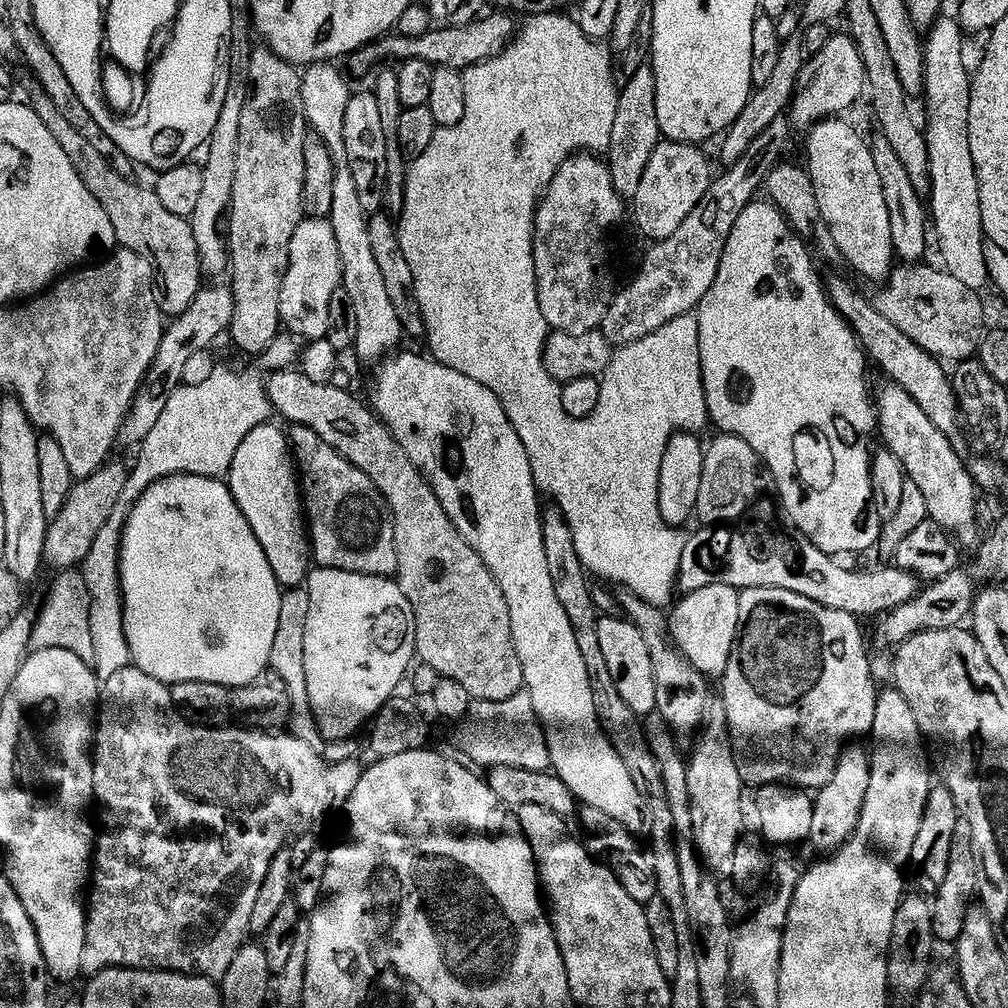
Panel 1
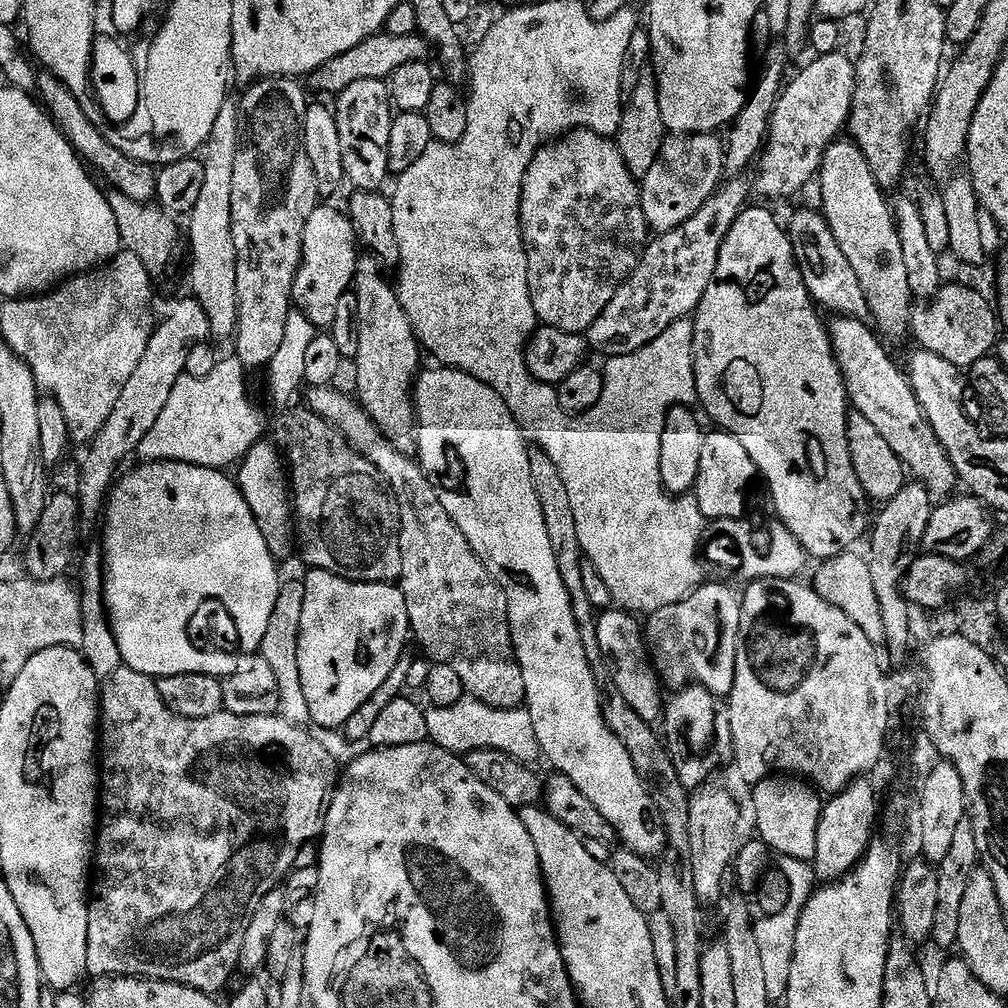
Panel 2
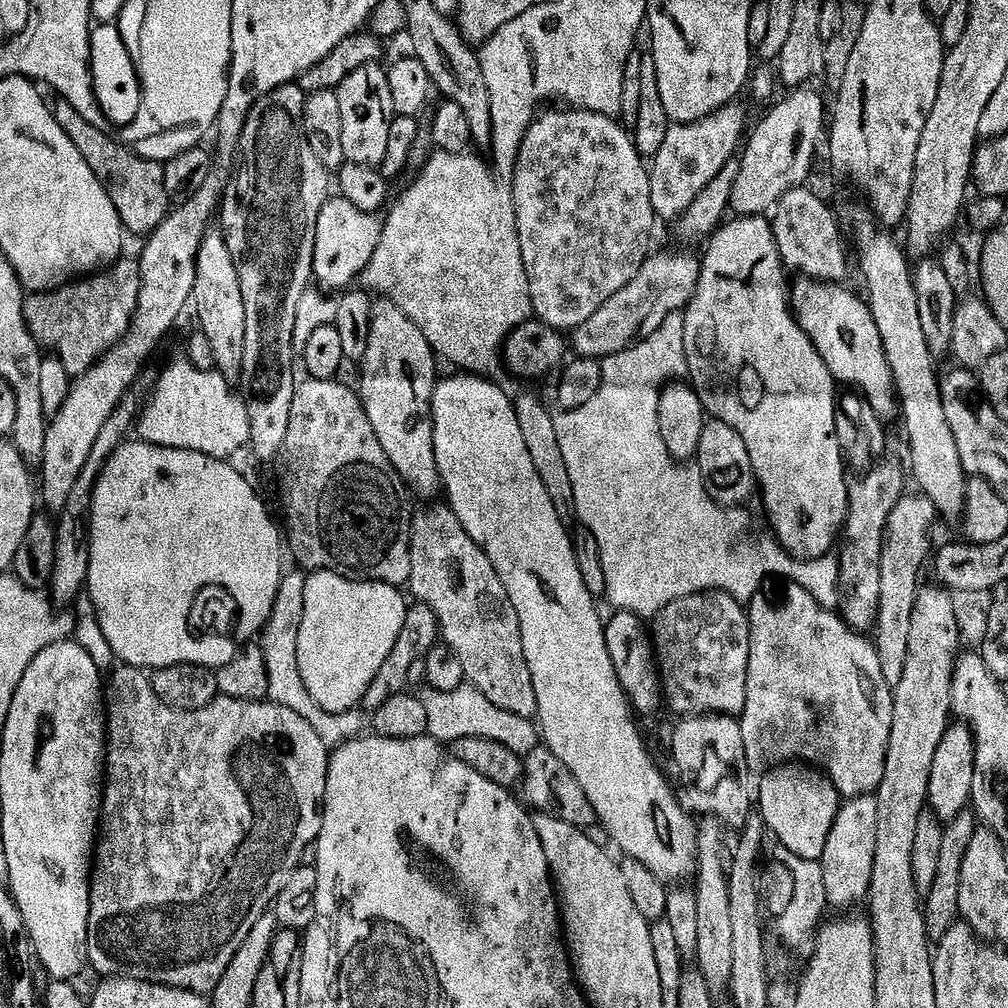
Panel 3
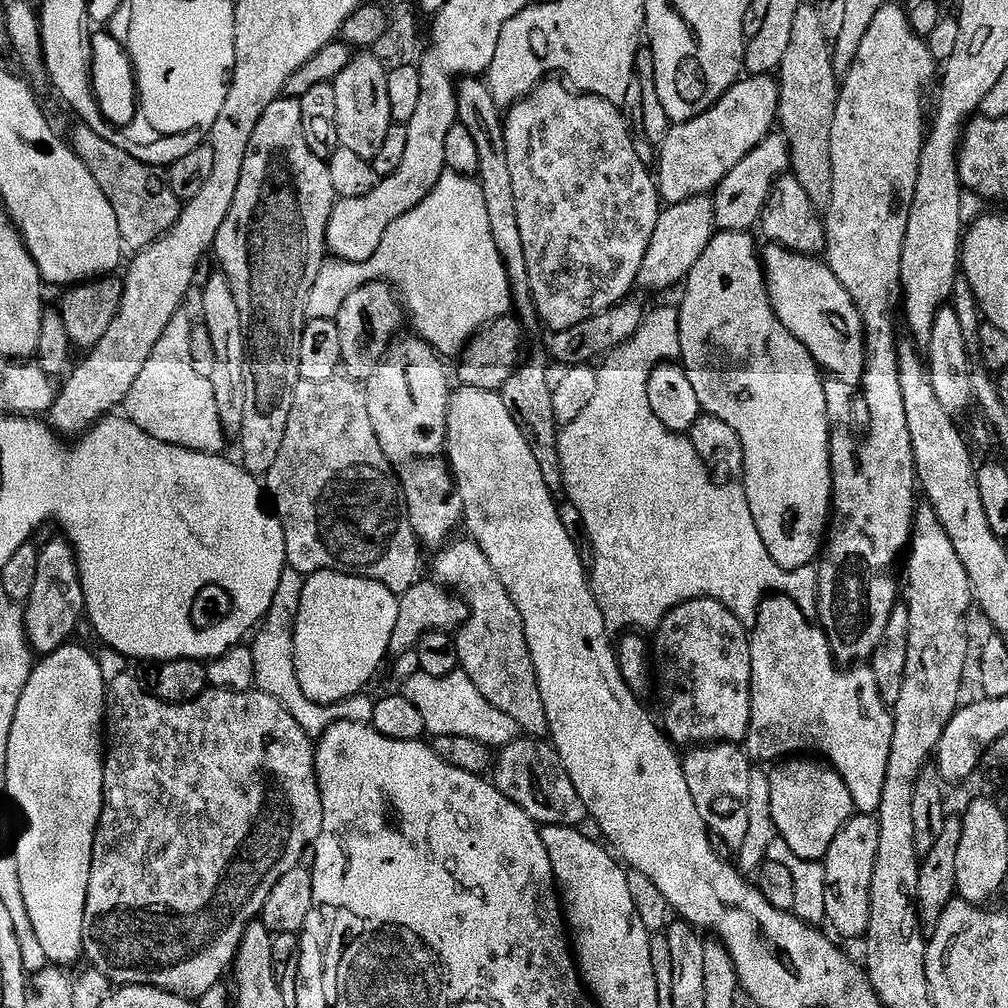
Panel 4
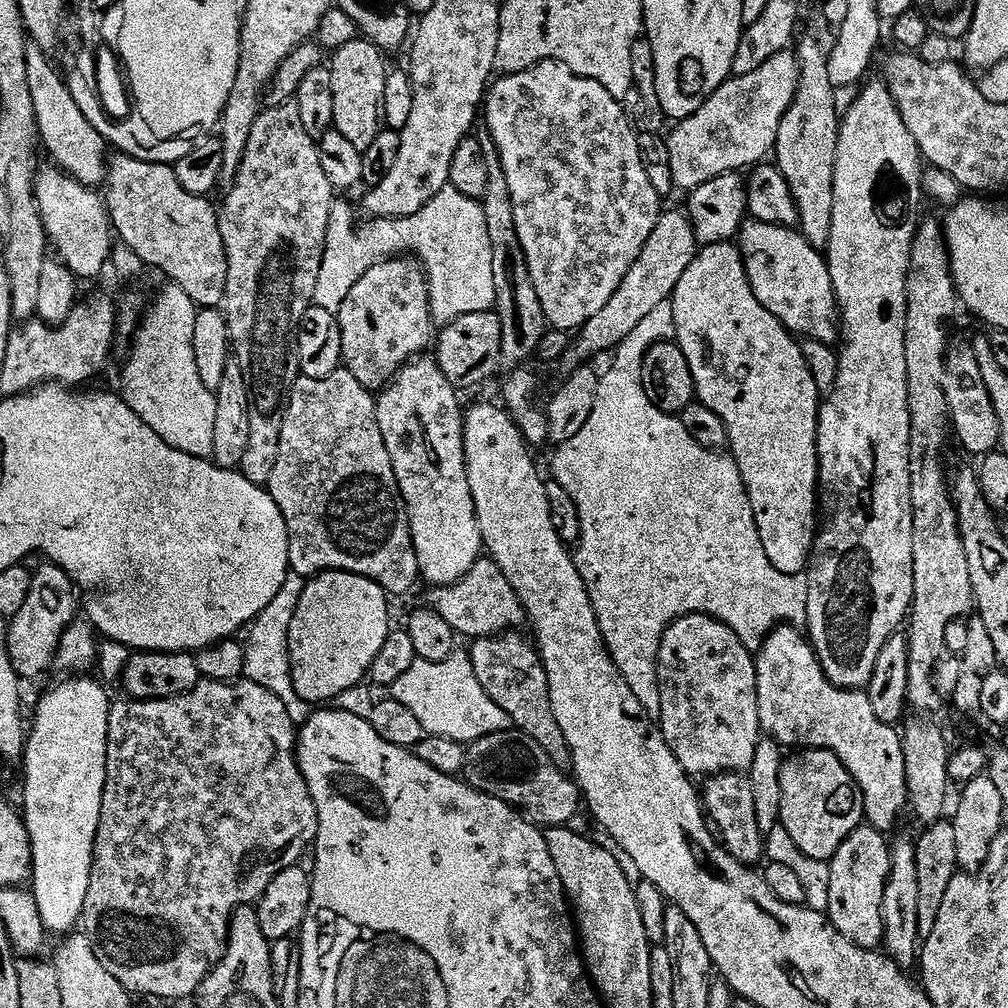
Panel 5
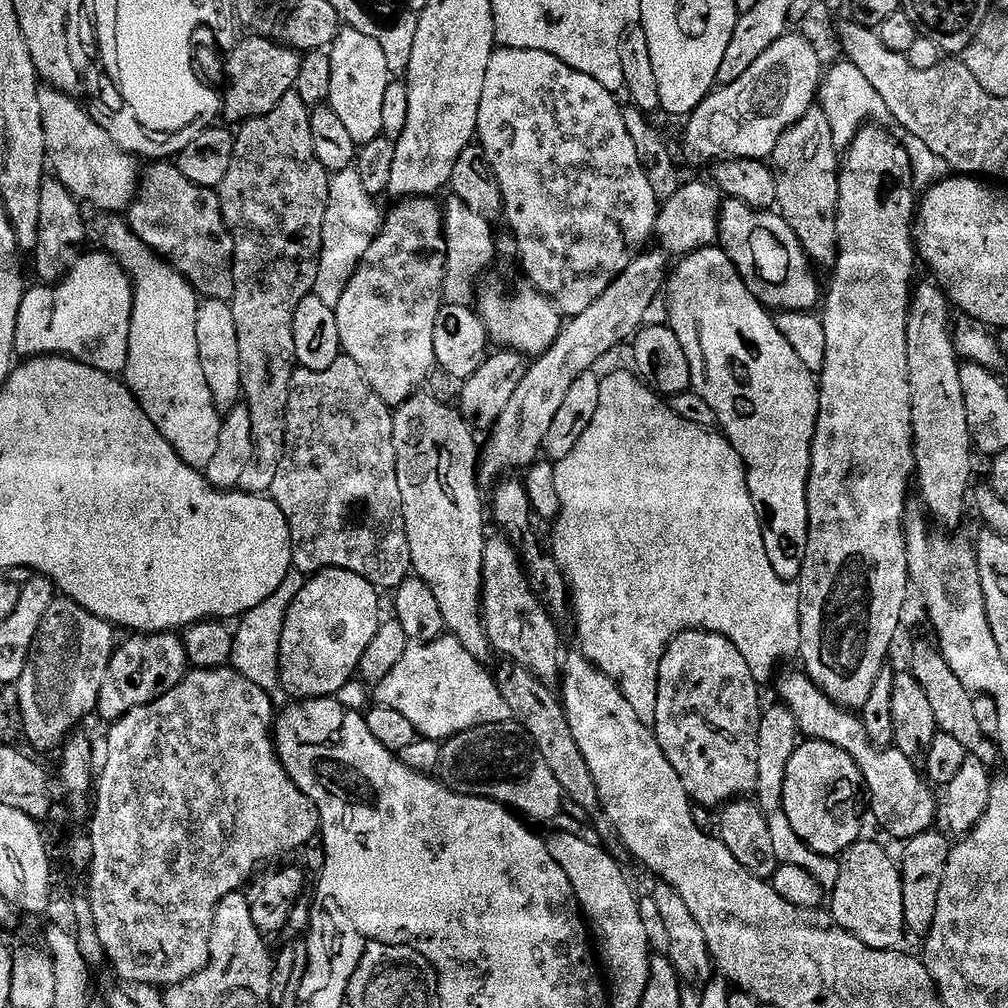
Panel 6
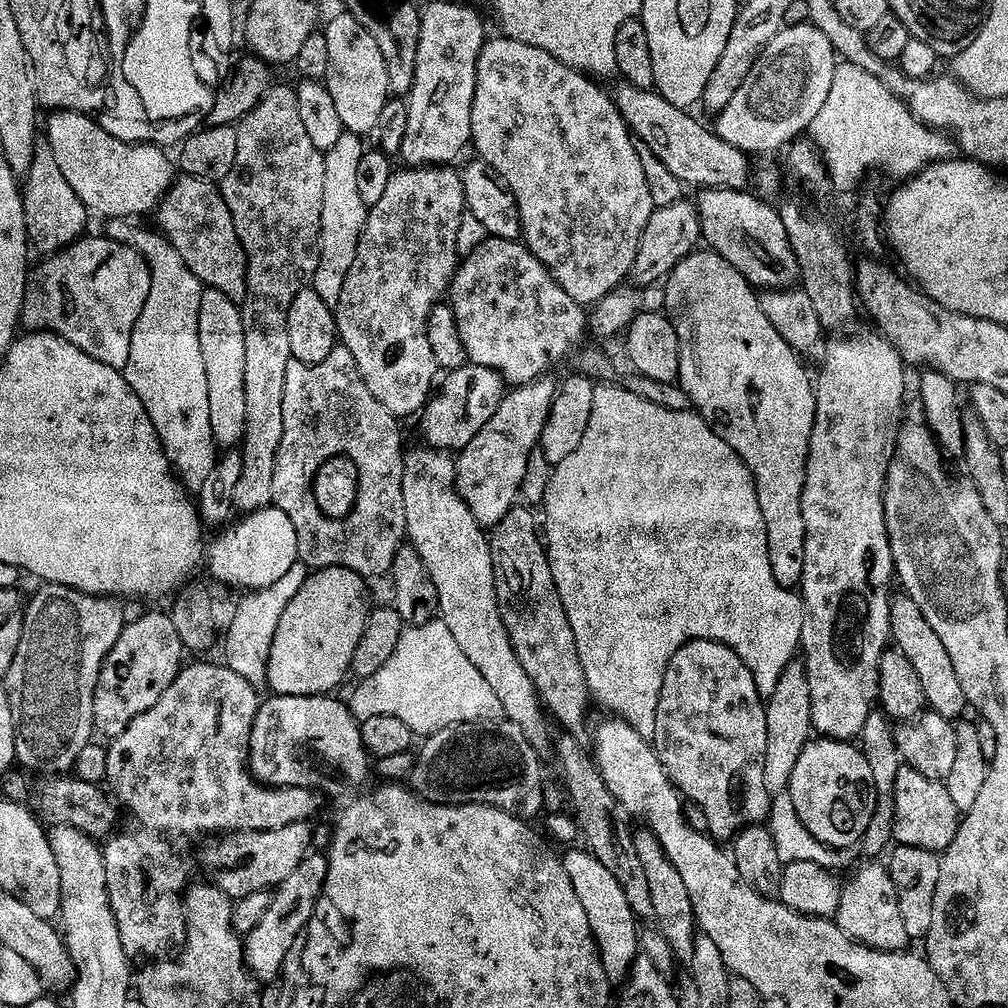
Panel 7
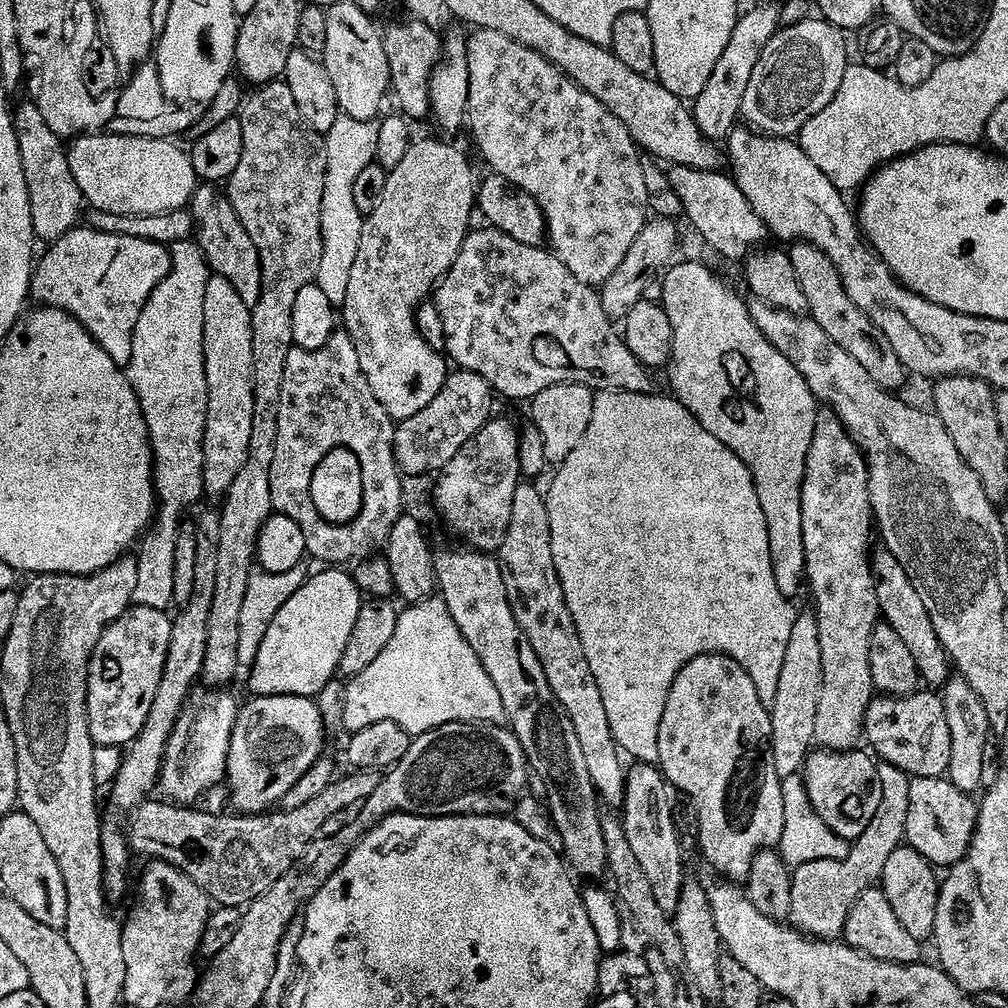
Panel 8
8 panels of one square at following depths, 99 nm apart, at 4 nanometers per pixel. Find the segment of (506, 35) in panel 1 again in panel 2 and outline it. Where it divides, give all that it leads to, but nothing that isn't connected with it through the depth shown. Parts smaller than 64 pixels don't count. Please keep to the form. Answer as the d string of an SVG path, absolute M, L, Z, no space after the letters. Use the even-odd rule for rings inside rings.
M381 30L376 35L358 42L358 46L346 50L346 54L338 54L338 58L330 58L330 62L326 62L317 72L307 77L306 84L313 93L325 92L326 95L332 96L331 98L336 98L350 86L354 86L354 82L387 81L394 74L394 70L406 66L406 62L427 61L428 51L430 51L428 41L419 34L398 38L387 30Z

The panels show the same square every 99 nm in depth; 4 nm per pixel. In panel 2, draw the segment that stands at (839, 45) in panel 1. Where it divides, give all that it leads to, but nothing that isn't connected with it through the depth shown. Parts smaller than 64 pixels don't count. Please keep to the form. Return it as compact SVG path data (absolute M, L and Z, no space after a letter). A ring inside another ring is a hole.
M837 50L825 56L817 55L812 61L784 85L780 101L768 123L768 139L758 157L760 173L754 176L754 188L770 199L784 200L787 196L796 196L820 171L824 160L824 151L845 131L848 116L852 113L854 90L856 89L856 66L843 52Z

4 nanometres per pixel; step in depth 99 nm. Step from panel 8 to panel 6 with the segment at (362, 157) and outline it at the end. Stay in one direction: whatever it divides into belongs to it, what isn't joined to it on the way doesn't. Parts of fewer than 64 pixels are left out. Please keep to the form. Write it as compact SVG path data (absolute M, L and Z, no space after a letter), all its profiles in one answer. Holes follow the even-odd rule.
M355 167L341 172L331 173L328 181L328 205L326 206L326 222L322 226L322 251L314 294L326 302L326 306L336 308L346 294L346 286L362 262L366 250L370 250L370 242L380 233L382 208L366 190L362 190L362 178L358 178Z

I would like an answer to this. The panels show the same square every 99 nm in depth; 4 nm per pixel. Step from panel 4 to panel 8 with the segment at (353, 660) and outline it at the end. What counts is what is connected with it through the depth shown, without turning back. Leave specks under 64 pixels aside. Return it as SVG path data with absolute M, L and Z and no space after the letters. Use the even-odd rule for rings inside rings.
M332 566L309 575L307 582L274 614L274 622L270 622L270 630L266 630L266 638L262 638L262 650L258 650L258 658L250 666L252 677L248 684L252 687L251 695L257 696L307 696L319 697L320 691L328 685L340 671L342 654L351 642L355 622L358 621L362 605L362 591L347 571Z

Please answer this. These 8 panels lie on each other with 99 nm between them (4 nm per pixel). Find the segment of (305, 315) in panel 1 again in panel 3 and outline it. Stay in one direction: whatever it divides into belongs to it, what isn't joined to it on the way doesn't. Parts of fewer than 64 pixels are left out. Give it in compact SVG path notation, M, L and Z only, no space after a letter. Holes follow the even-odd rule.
M343 198L328 199L322 206L322 214L318 214L318 226L314 234L313 281L328 294L336 294L355 285L366 266L370 266L370 258L374 258L374 250L382 238L383 229L379 215L360 212Z

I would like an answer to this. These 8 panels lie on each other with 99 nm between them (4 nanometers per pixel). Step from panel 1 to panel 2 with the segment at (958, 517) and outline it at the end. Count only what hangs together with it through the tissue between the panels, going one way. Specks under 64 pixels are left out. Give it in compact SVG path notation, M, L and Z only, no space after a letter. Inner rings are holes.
M847 318L833 320L828 324L832 353L836 355L844 375L851 407L860 411L857 412L859 419L873 425L882 434L883 440L894 450L907 471L928 491L929 496L951 497L958 488L956 471L942 442L938 442L930 422L924 417L905 369L892 361L891 354L884 349L885 341L871 327L868 329L865 321Z

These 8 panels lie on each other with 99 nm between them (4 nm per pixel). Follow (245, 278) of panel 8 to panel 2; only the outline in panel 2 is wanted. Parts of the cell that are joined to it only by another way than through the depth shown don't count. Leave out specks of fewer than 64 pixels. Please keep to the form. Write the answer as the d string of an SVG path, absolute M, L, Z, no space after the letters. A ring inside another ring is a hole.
M47 70L41 71L36 77L36 86L43 107L48 115L56 121L57 128L64 133L64 136L75 148L77 156L93 169L96 167L112 183L111 187L115 191L126 194L128 198L134 198L143 204L156 200L157 169L153 165L138 162L127 156L122 150L115 148L105 138L104 133L96 129L94 122L90 122L90 118L86 118L78 98L74 98L74 94L70 94L68 87L55 74Z

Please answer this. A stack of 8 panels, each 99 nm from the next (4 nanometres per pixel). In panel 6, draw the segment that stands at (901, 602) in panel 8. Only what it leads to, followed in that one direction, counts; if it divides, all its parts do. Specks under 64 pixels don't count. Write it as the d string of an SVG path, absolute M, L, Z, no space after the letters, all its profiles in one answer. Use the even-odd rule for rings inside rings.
M935 643L920 644L912 652L912 665L910 665L912 676L922 686L926 693L926 699L934 709L934 722L937 729L957 742L962 742L967 755L978 758L983 764L992 766L1000 760L1000 752L996 749L995 739L988 739L983 736L981 727L978 726L977 717L974 715L974 696L954 678L954 670L946 662L946 658L941 654L939 647Z

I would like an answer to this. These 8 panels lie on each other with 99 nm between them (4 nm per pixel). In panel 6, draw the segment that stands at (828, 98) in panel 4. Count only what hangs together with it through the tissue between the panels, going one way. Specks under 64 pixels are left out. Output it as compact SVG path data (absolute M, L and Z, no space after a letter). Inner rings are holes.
M813 106L800 121L782 133L778 146L774 146L772 151L770 167L774 174L774 182L778 186L778 215L787 222L790 230L794 230L798 242L802 242L809 260L817 269L834 269L838 258L838 194L842 156L834 146L834 134L830 134L830 118L826 118L823 108Z

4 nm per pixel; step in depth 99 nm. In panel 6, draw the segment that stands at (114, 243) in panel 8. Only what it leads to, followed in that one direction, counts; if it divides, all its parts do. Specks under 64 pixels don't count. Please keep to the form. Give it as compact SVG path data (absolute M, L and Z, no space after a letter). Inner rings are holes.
M103 250L85 251L77 260L76 265L55 284L37 283L37 288L29 287L22 298L22 306L18 306L18 326L14 330L15 355L20 358L31 358L34 356L68 356L79 364L90 366L94 370L102 370L106 374L119 377L126 370L126 362L130 354L130 318L134 310L134 294L132 293L132 279L126 274L126 270L113 256Z

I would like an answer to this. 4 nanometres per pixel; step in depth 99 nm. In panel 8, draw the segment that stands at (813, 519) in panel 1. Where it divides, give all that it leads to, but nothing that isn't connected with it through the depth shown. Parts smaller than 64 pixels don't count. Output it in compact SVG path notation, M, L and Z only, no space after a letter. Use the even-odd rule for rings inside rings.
M680 264L677 268L675 266L669 267L663 280L664 297L662 297L662 303L672 327L670 369L672 368L673 390L671 389L671 391L674 393L675 399L679 400L682 406L686 406L686 410L690 410L690 414L694 414L694 418L698 418L698 422L702 422L702 426L706 426L706 430L710 430L710 434L714 434L714 438L718 438L718 442L722 442L722 446L730 449L750 470L750 474L754 478L754 486L758 490L758 502L762 502L762 514L766 514L766 526L770 530L770 558L774 566L774 582L778 582L778 590L782 590L784 596L796 598L800 591L805 591L806 573L808 571L806 542L802 534L802 492L807 455L810 454L810 444L814 439L814 422L818 411L816 395L810 390L810 386L806 386L806 378L802 378L802 374L798 374L798 370L794 370L794 362L790 362L790 358L786 358L786 354L778 354L778 350L774 350L774 346L768 341L766 334L762 334L762 330L758 330L758 326L748 309L749 301L743 300L726 281L719 280L706 265Z

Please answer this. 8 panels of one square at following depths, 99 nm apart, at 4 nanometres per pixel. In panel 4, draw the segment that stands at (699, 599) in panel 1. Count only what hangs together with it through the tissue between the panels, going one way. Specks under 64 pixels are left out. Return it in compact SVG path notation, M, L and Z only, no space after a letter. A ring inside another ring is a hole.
M691 600L666 613L654 636L654 684L658 692L660 688L660 700L664 703L662 728L673 745L703 746L747 741L752 705L752 642L749 629L742 621L734 618L722 602Z

